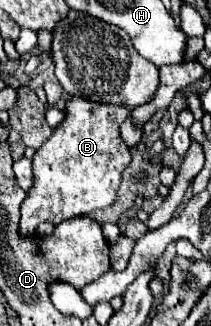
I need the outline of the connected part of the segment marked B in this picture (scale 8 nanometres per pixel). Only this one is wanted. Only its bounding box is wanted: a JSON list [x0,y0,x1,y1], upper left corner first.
[20,97,130,235]

